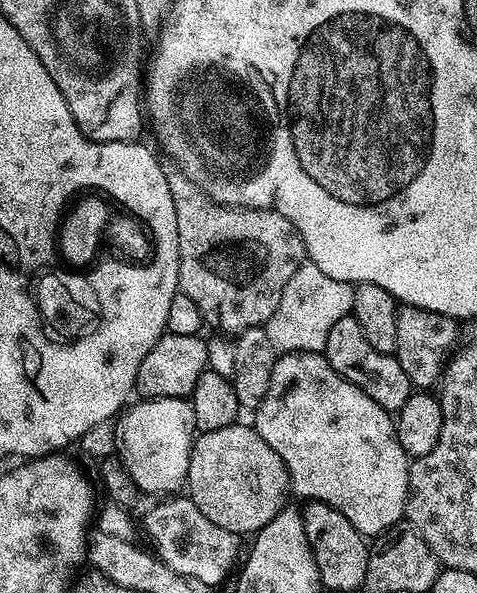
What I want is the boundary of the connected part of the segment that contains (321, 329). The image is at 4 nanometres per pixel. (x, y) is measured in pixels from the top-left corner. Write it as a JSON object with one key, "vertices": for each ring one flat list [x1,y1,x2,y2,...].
{"vertices":[[305,261,289,277,289,285,281,293,281,305,277,305,277,313,269,317,265,330,273,349,279,355,288,355,294,351,317,351,322,353,325,341,329,341,329,333,333,325,341,321,341,317,351,314,355,287,345,281,337,281,337,277,329,277,317,269,317,265]]}

